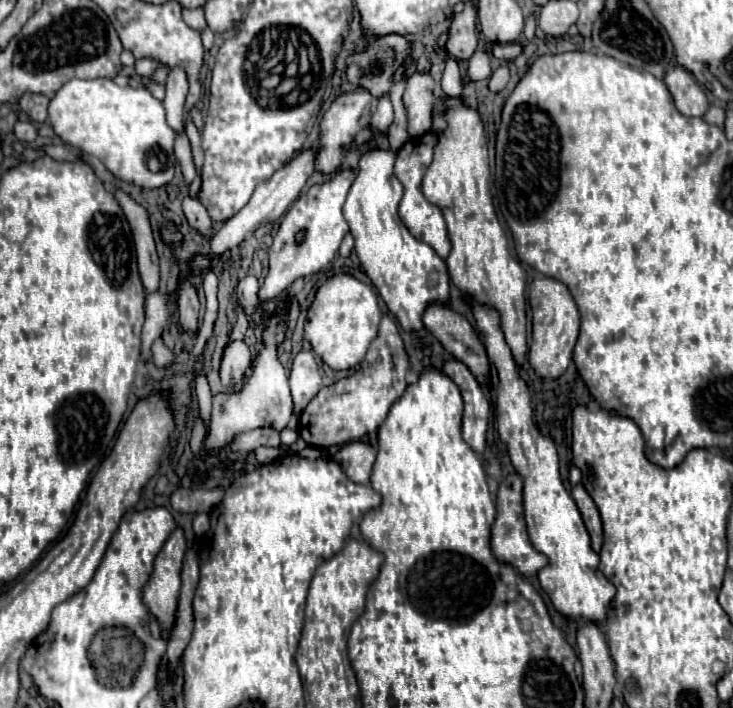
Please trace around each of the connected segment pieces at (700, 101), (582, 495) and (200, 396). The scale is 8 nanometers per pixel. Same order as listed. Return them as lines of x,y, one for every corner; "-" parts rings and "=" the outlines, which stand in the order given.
675,66
665,74
663,80
675,100
677,110
683,116
703,116
707,112
709,100
689,70
=
577,484
573,486
571,490
571,496
573,500
577,502
577,508
583,516
583,522
591,534
591,542
593,542
593,550
599,552
601,550
601,544
603,544
603,528
601,528
601,518
599,518
599,510
593,502
593,498
587,494
587,490
583,488
583,484
=
199,375
195,379
195,393
197,396
198,410
199,414
205,424
205,428
209,427
209,422
211,418
211,408
212,408
212,394
210,391
210,386
205,376

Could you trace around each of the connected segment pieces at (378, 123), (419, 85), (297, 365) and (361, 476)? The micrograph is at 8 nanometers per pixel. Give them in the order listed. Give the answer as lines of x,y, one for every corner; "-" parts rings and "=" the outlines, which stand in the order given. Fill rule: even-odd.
387,94
379,100
379,108
377,112
373,114
373,120
371,120
371,128
379,130
379,132
387,132
387,128
391,126
393,122
393,106
391,106
391,100
387,98
=
415,72
407,78
403,104
407,110
407,132
411,138
431,132
433,100
435,100
433,88
435,88
435,82
429,74
=
299,352
295,356
289,374
289,386
293,396
293,412
301,414
311,398
315,398
315,394
321,390
319,364
313,352
=
349,442
343,448
339,448
333,458
347,470
347,478
359,484
369,484
369,474
375,464
375,448
365,442

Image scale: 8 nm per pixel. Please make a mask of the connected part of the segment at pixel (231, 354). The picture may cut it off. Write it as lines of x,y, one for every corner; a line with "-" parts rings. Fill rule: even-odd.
229,340
223,348
223,358
219,366
219,376
223,382
223,388
227,392
237,390
243,380
245,372
251,366
251,352
243,340

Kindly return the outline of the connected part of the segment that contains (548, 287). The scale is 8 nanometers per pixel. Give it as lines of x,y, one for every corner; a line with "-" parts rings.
553,278
533,280
529,286
529,304
533,310
533,340
529,346
529,362
543,380
559,378
571,364
573,346
579,334
579,310
569,288

